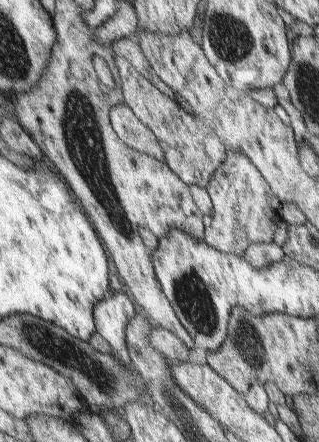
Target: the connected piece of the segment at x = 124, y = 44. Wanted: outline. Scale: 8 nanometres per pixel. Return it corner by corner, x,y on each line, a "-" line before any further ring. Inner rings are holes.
125,37
116,39
111,43
111,49
115,54
115,60
117,57
126,58
145,78
167,93
167,96
178,99
176,92
155,72
139,40
134,41
132,38

